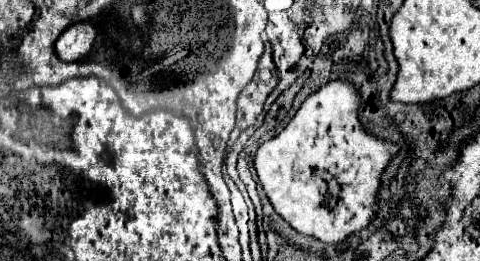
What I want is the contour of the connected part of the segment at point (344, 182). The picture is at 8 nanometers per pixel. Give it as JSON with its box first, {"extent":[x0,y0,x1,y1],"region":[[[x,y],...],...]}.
{"extent":[254,81,400,245],"region":[[[328,81],[300,105],[298,113],[282,133],[258,147],[254,167],[274,211],[294,231],[328,245],[338,245],[350,235],[366,229],[380,213],[378,195],[382,187],[382,173],[398,153],[400,145],[376,137],[362,127],[358,87],[352,81]]]}

